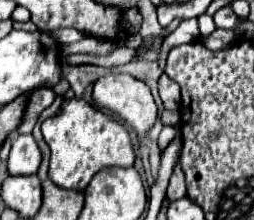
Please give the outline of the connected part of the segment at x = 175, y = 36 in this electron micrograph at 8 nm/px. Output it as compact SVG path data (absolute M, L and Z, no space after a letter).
M197 17L181 21L179 27L177 27L177 29L163 41L163 45L161 45L163 51L161 51L161 57L159 57L159 65L161 65L161 67L165 65L165 57L167 57L167 53L169 53L171 47L177 47L177 45L181 45L181 43L189 43L189 41L195 41L195 39L199 39Z

